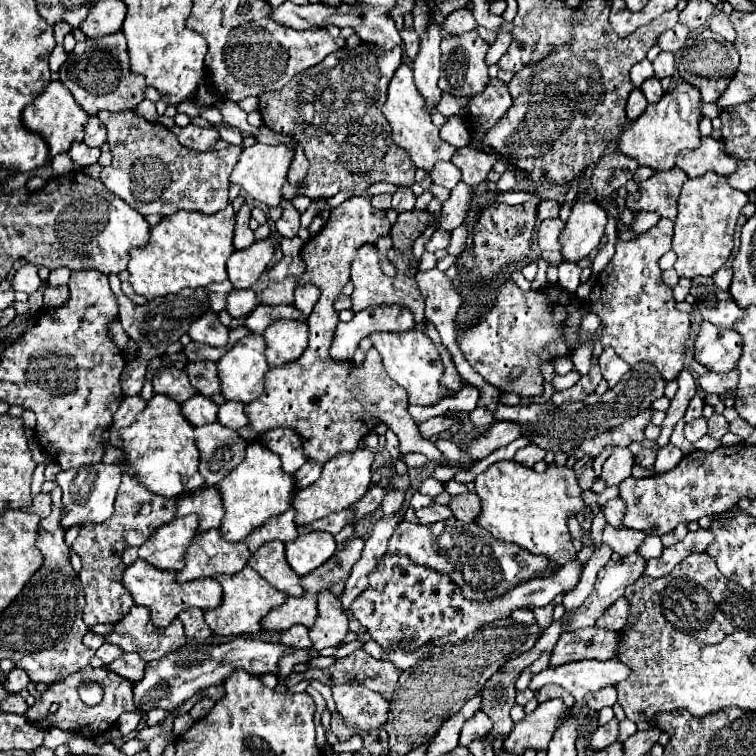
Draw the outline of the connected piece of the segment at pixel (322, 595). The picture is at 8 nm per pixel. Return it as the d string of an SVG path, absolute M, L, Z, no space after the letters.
M329 590L319 592L317 600L319 616L315 624L309 628L309 636L315 650L335 646L347 636L347 614L341 610L341 604L335 594Z

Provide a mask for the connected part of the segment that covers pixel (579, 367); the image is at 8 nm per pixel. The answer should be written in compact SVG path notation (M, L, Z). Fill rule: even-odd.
M587 340L583 344L579 344L579 348L575 348L575 352L571 352L571 360L573 360L573 368L581 374L587 374L591 368L591 352L593 352L593 344L587 344Z

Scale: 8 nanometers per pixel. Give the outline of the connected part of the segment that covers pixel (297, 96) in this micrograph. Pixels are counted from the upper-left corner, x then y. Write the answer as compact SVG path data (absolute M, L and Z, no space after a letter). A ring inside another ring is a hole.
M361 44L349 50L347 62L343 64L345 82L335 92L335 102L321 102L321 88L315 76L321 74L321 64L313 66L305 72L309 84L313 88L305 88L301 78L297 78L279 90L279 92L263 92L259 96L259 112L267 128L295 136L295 140L303 146L305 156L309 160L309 170L305 176L307 186L299 190L309 198L329 198L341 190L351 190L355 194L365 194L371 184L391 182L401 186L415 184L415 166L407 152L403 152L391 140L391 126L387 124L381 108L387 98L387 86L395 70L402 64L403 48L401 45L393 50L383 52L373 44ZM349 136L359 136L359 140L347 140Z

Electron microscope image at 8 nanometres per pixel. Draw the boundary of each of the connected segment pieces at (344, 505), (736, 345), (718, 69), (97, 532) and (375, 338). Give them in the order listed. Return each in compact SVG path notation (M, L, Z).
M357 448L355 452L341 452L335 456L331 462L323 466L321 478L299 490L295 496L295 524L297 526L307 526L317 518L325 518L331 512L347 510L353 502L357 502L371 486L371 462L373 462L373 452L367 448Z
M703 322L699 326L699 332L695 336L695 360L703 364L711 372L729 372L735 368L739 356L741 356L741 338L735 330L729 328L715 328L711 322Z
M709 28L691 32L685 46L675 54L675 68L677 68L679 78L683 82L699 88L703 102L715 102L723 94L737 64L739 64L739 54L737 54L735 46L731 42L723 40L719 34L711 32Z
M125 474L123 482L121 482L121 488L119 488L119 494L117 494L117 500L115 500L115 512L113 512L113 516L109 520L105 520L103 524L85 524L85 526L81 526L79 536L75 538L75 546L71 546L71 550L75 548L75 552L81 556L81 562L83 562L79 578L81 578L83 590L85 590L83 620L89 626L93 626L93 624L105 624L105 622L115 624L135 604L133 598L131 598L131 594L121 584L121 574L125 570L125 564L121 562L121 554L123 554L125 548L141 546L151 536L151 532L155 532L159 526L171 522L175 518L175 502L177 502L175 498L163 498L163 496L151 494L143 484L139 484L137 480L133 480L129 474Z
M411 330L411 332L375 332L369 336L373 342L373 348L379 350L383 358L385 372L407 390L409 404L421 404L429 406L433 402L439 402L445 398L445 390L439 386L439 380L443 376L443 362L439 358L439 352L435 344L427 338L425 332Z

